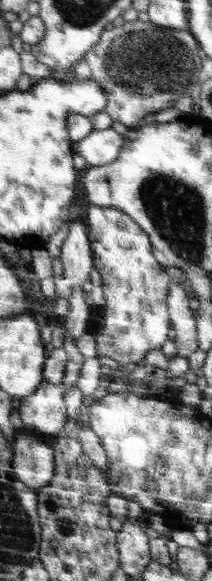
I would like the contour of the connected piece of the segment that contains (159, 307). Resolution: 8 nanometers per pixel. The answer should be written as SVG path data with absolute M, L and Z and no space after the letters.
M91 205L86 212L86 225L93 261L102 277L104 306L98 317L104 320L96 331L97 354L116 360L119 365L132 367L142 363L144 355L168 340L170 318L167 299L170 294L170 278L164 266L152 256L148 233L128 216L114 207Z

